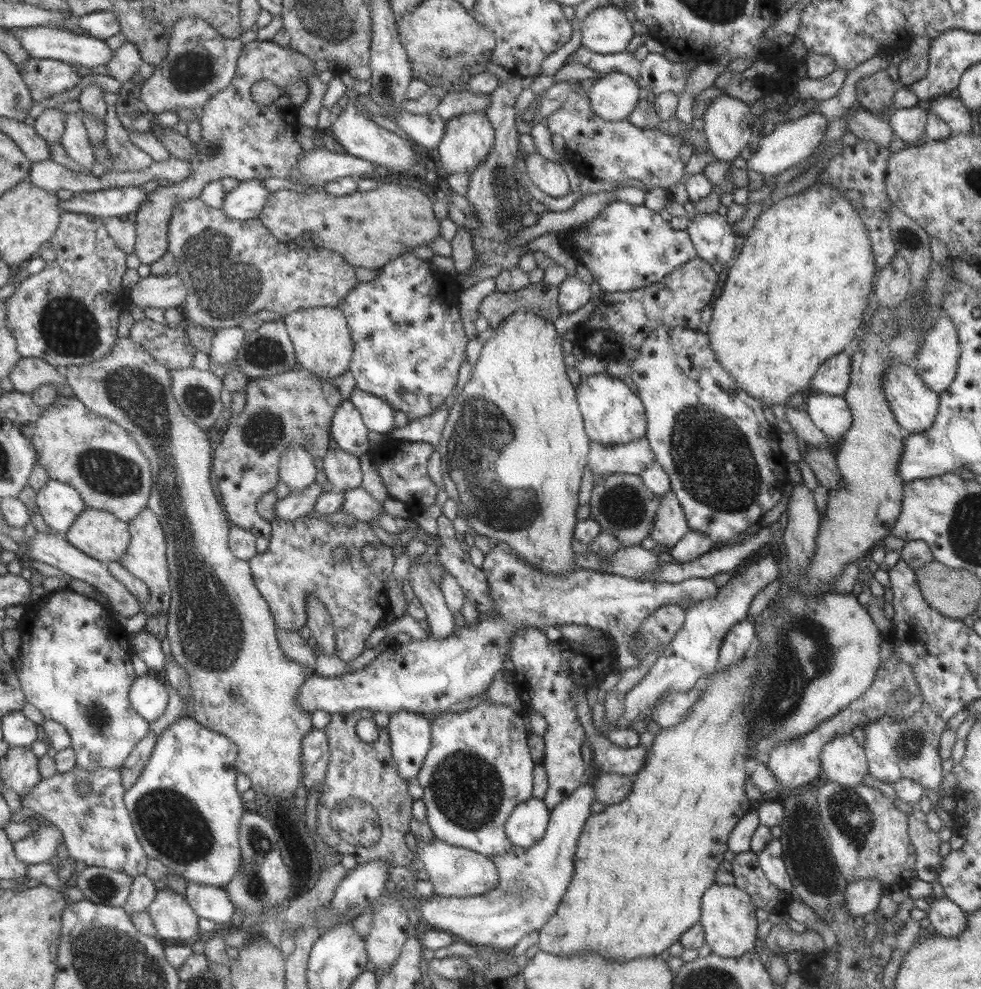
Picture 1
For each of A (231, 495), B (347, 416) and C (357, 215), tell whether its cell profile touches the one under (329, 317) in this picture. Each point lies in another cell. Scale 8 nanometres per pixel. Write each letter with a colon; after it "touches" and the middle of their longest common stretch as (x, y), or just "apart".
A: touches (322, 378)
B: apart
C: apart

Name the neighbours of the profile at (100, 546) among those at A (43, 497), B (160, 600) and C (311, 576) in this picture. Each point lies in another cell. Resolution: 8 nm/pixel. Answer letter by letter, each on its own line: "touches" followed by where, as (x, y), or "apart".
A: touches (73, 520)
B: touches (128, 541)
C: apart

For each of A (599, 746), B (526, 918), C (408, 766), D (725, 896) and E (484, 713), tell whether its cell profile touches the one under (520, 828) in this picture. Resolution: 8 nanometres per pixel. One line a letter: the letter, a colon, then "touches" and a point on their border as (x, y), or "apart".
A: apart
B: touches (540, 838)
C: apart
D: apart
E: touches (506, 819)

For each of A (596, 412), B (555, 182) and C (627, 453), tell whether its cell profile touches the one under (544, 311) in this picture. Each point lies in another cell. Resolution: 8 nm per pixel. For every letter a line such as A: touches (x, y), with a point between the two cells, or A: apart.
A: apart
B: apart
C: apart

